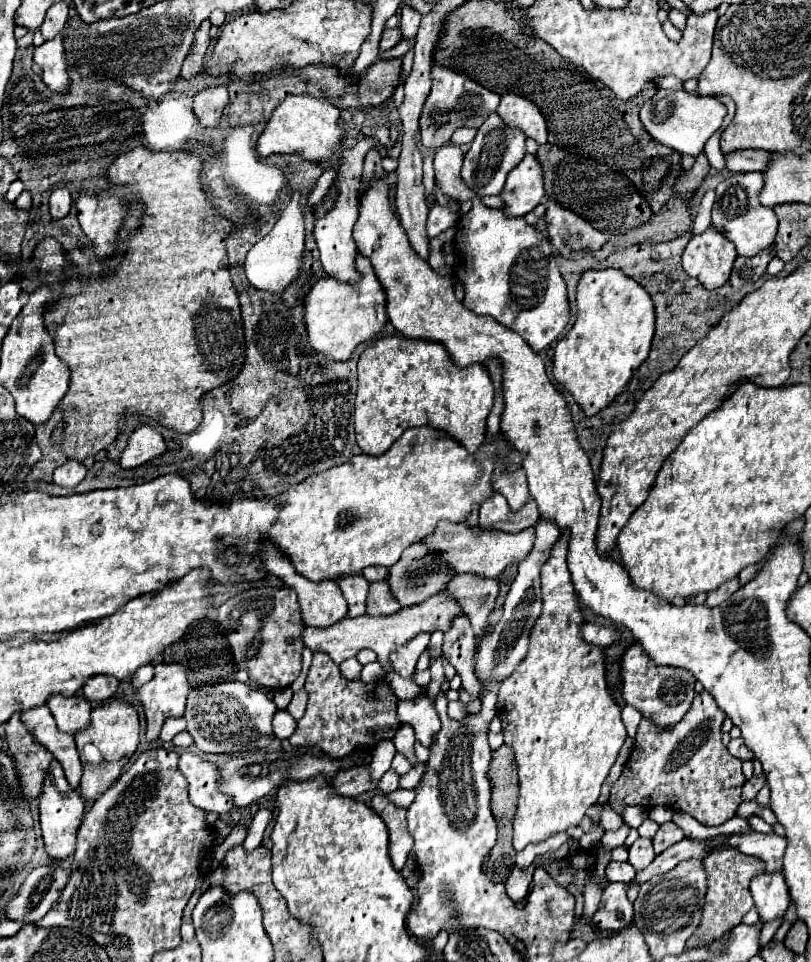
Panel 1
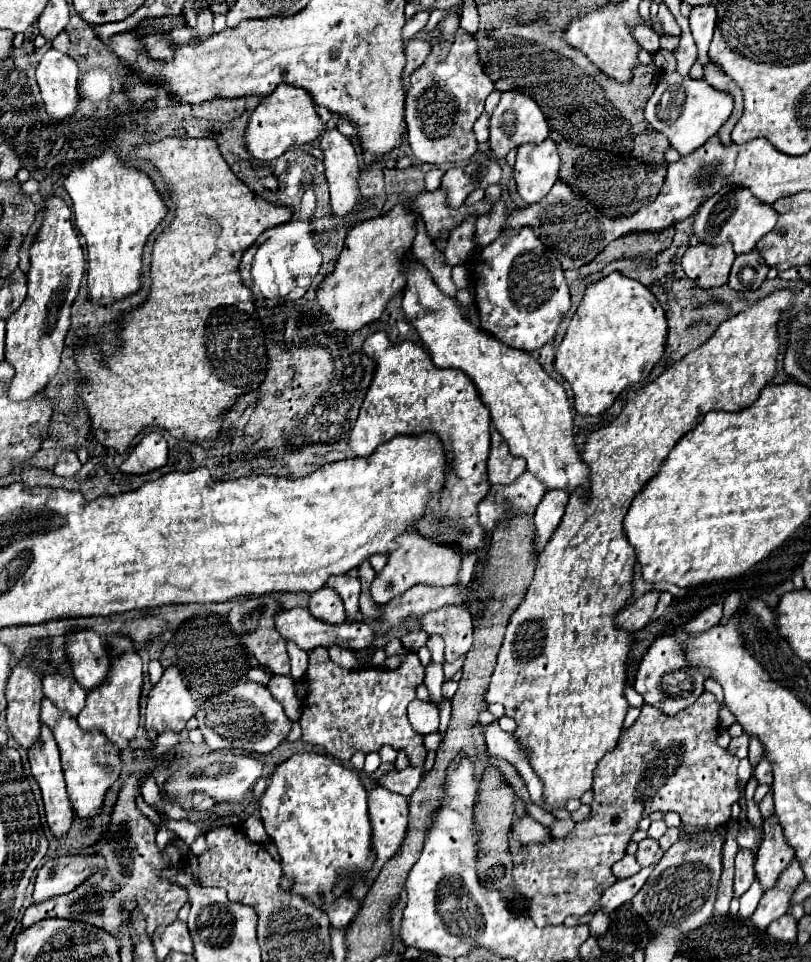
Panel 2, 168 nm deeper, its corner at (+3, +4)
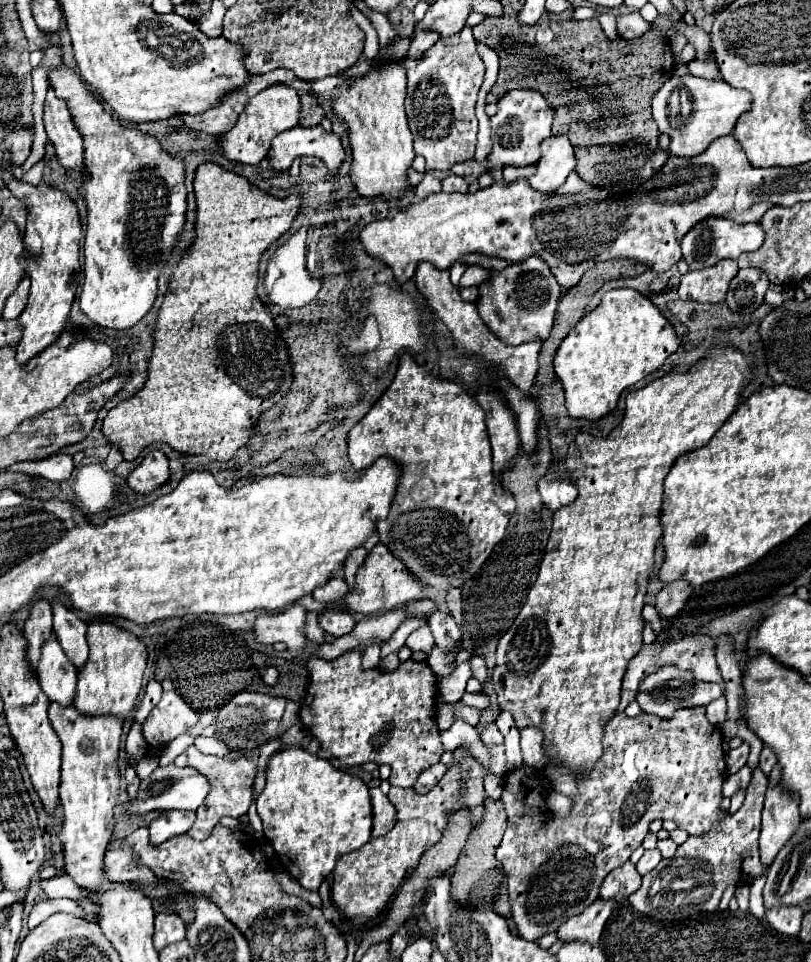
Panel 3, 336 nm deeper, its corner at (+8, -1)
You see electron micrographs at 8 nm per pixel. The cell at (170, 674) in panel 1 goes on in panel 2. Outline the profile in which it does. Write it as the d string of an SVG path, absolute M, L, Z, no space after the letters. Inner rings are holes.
M170 666L164 670L162 680L148 694L146 730L154 734L164 732L166 728L182 732L186 728L186 722L196 714L196 708L198 704L184 686L180 670L176 670L176 666Z

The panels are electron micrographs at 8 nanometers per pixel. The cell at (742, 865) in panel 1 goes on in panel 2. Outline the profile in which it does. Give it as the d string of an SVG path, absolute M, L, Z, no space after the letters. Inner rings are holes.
M740 850L736 856L736 876L734 876L734 896L740 898L754 882L754 854L750 850Z

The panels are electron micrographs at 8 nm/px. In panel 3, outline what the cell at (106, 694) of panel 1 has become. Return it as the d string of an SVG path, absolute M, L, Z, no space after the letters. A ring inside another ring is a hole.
M55 603L53 605L53 631L65 655L75 665L75 669L81 669L89 657L87 623L79 619L77 613L65 609L61 603Z

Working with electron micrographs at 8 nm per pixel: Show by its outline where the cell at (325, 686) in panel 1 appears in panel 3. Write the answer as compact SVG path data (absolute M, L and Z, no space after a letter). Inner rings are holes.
M347 651L339 659L325 661L319 655L311 655L307 661L309 687L301 703L301 723L309 733L321 743L323 751L329 751L343 765L361 765L373 761L377 765L391 765L391 785L411 787L417 775L435 765L443 753L439 741L439 729L433 725L435 719L435 695L437 677L427 663L417 663L413 659L403 661L393 673L383 673L379 669L361 669L361 653Z

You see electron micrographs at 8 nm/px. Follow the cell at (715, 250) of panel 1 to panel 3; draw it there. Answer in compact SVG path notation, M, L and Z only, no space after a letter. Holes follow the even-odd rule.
M721 259L703 271L689 271L681 277L679 297L703 303L719 303L725 299L729 281L737 275L737 261Z

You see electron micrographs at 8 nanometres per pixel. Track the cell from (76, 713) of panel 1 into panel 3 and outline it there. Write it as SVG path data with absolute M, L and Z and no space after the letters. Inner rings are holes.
M55 635L43 645L41 661L37 665L37 679L43 693L61 707L67 707L75 701L77 671L63 655L63 649L57 643Z

